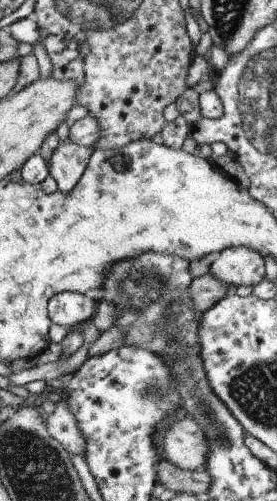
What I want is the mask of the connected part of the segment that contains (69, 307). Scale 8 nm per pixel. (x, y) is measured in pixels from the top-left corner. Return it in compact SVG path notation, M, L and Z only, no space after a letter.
M75 290L54 294L47 302L49 321L62 326L74 326L92 320L96 302Z

